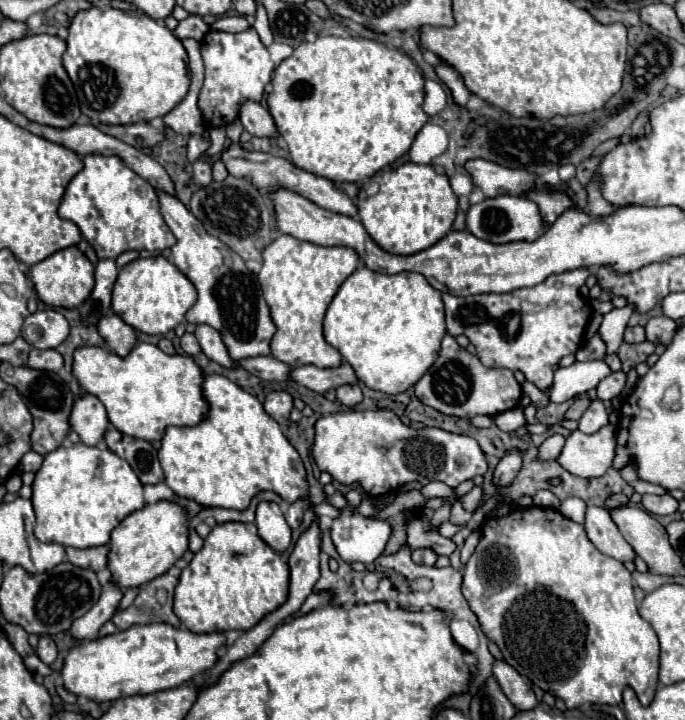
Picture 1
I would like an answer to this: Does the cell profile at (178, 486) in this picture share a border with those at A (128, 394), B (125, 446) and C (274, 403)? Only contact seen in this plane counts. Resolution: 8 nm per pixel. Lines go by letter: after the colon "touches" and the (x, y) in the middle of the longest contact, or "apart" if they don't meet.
A: touches (195, 423)
B: touches (160, 466)
C: touches (273, 418)

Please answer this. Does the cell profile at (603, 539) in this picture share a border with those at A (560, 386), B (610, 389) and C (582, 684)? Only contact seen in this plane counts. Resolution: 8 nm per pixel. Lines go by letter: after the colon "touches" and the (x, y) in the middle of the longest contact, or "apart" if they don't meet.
A: apart
B: apart
C: touches (598, 548)

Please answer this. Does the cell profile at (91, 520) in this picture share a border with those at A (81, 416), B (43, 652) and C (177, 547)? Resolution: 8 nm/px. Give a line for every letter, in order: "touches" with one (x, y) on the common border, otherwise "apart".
A: touches (88, 445)
B: apart
C: touches (122, 520)

